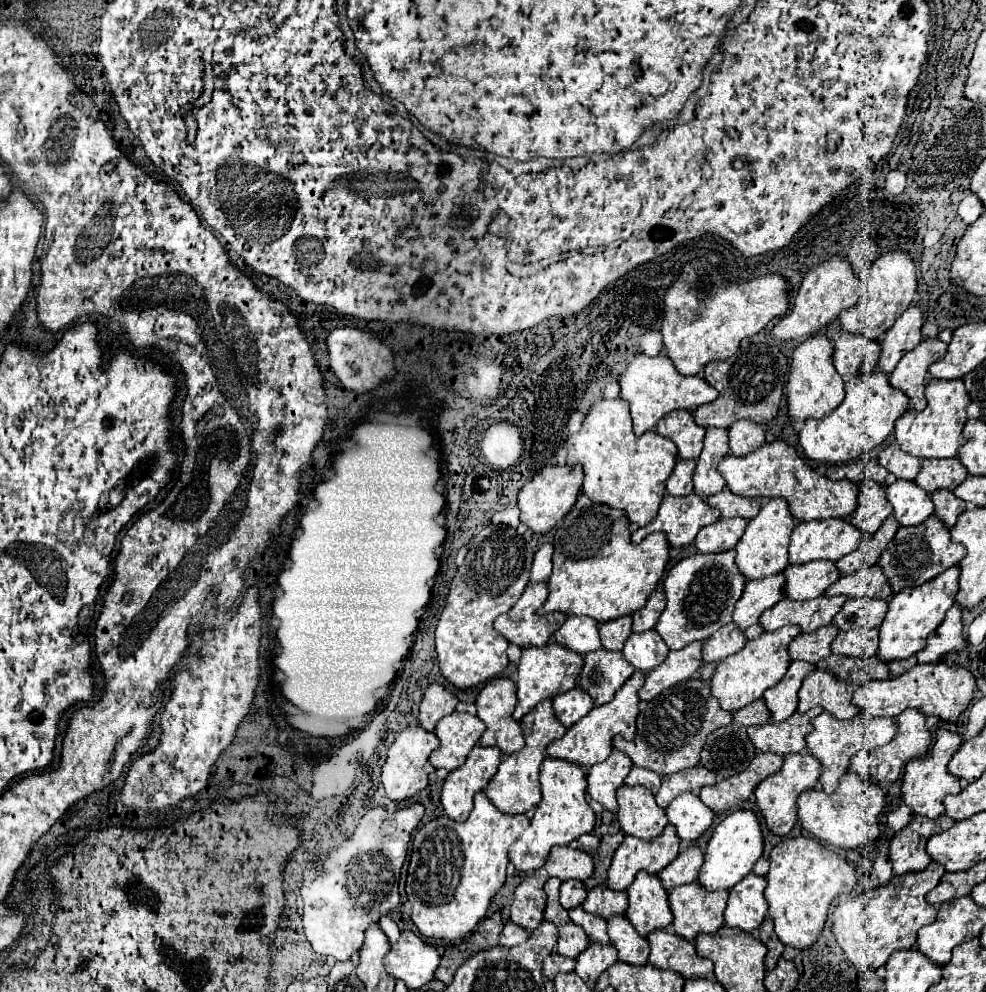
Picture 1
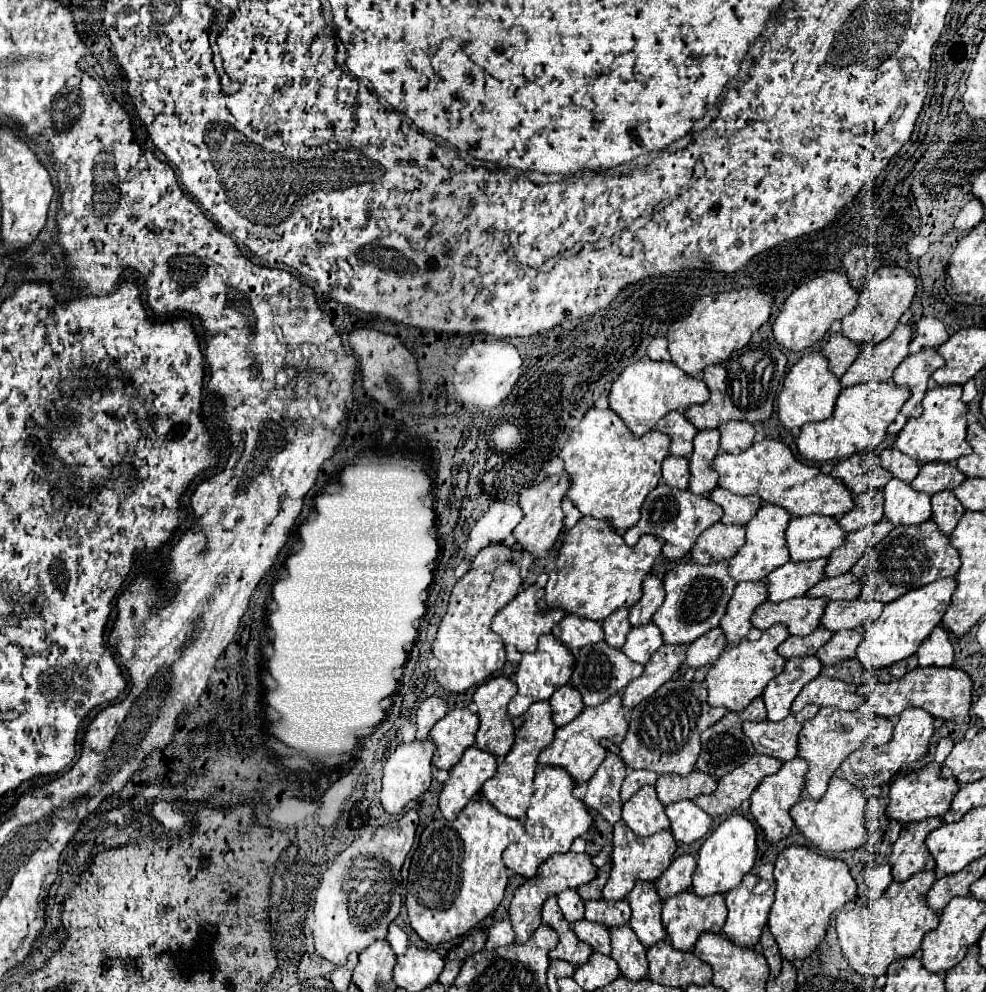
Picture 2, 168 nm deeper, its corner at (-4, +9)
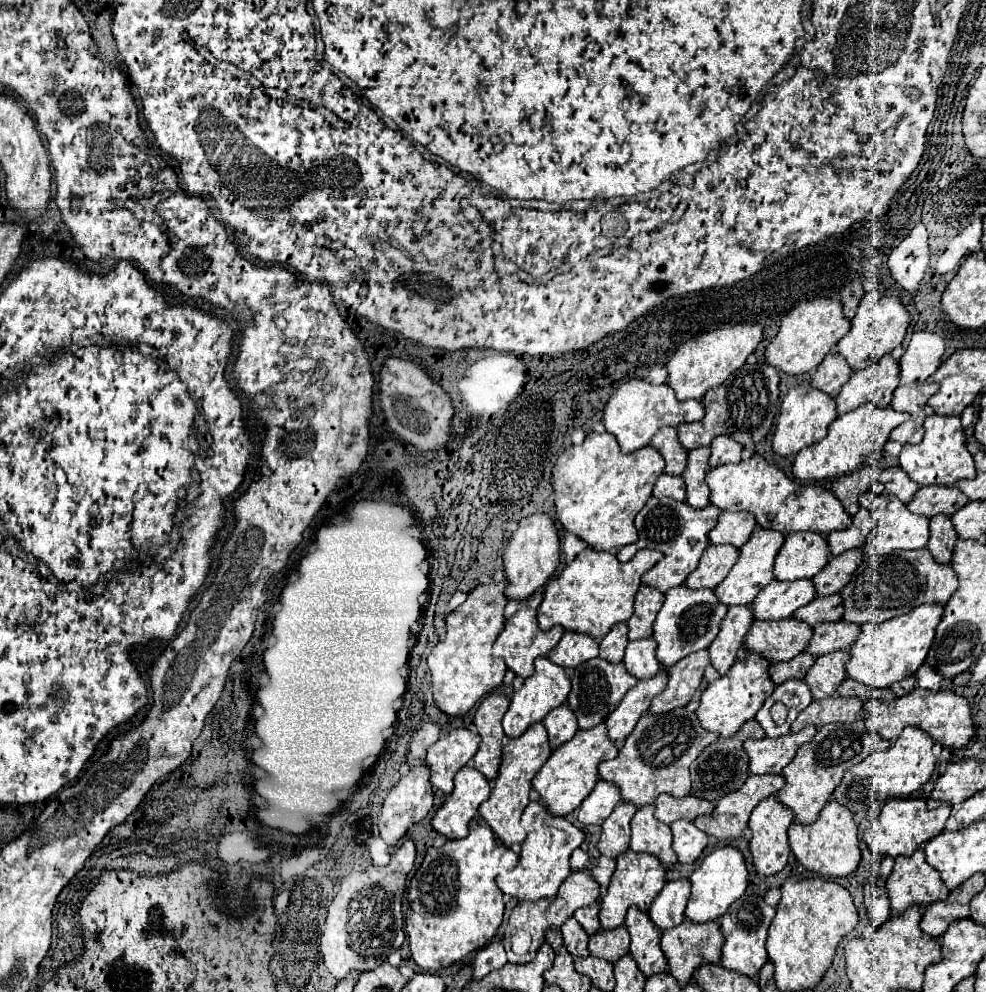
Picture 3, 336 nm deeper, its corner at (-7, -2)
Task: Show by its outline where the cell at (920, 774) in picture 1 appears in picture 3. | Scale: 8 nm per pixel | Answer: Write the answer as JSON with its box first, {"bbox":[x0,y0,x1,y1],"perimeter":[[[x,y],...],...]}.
{"bbox":[863,798,951,858],"perimeter":[[[923,798],[891,800],[883,806],[877,822],[873,822],[873,826],[865,830],[863,840],[875,856],[891,856],[891,858],[911,856],[923,842],[935,838],[943,830],[949,814],[951,814],[951,806],[947,804],[941,804],[935,810],[927,810],[927,800]]]}

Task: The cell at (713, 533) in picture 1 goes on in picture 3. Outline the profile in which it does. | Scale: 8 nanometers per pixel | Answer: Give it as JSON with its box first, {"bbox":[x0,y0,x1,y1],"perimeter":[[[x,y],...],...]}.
{"bbox":[683,544,739,590],"perimeter":[[[709,544],[701,556],[697,570],[691,572],[683,584],[691,586],[691,590],[701,590],[701,588],[713,590],[731,572],[737,558],[739,550],[735,550],[733,546]]]}

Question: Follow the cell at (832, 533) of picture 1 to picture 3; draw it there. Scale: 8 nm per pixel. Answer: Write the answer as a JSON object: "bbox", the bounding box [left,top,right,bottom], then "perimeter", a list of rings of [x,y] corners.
{"bbox":[775,534,829,580],"perimeter":[[[789,534],[775,558],[777,580],[813,578],[829,562],[827,542],[819,534]]]}

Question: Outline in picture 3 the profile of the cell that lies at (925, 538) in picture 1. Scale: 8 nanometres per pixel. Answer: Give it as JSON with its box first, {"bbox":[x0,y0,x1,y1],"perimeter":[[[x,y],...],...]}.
{"bbox":[839,548,957,626],"perimeter":[[[927,548],[911,552],[895,550],[887,558],[871,558],[871,562],[859,564],[849,584],[839,592],[843,598],[843,620],[863,626],[907,614],[919,604],[945,604],[957,590],[957,584],[951,564],[937,564]]]}

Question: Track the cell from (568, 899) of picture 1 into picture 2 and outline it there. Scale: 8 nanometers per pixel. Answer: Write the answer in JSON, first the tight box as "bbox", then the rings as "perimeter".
{"bbox":[558,887,584,923],"perimeter":[[[572,887],[564,889],[564,891],[558,895],[558,905],[560,905],[564,917],[566,917],[570,923],[576,921],[576,919],[580,919],[580,917],[584,917],[584,901],[582,901],[582,897],[578,895],[578,889],[572,889]]]}

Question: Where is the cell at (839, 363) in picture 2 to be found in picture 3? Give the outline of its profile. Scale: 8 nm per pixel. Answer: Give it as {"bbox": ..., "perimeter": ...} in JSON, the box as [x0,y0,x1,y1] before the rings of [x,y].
{"bbox":[809,354,851,398],"perimeter":[[[827,354],[825,360],[819,364],[817,372],[811,376],[809,386],[829,394],[835,398],[841,390],[841,386],[851,378],[851,368],[847,366],[845,358],[841,354]]]}

